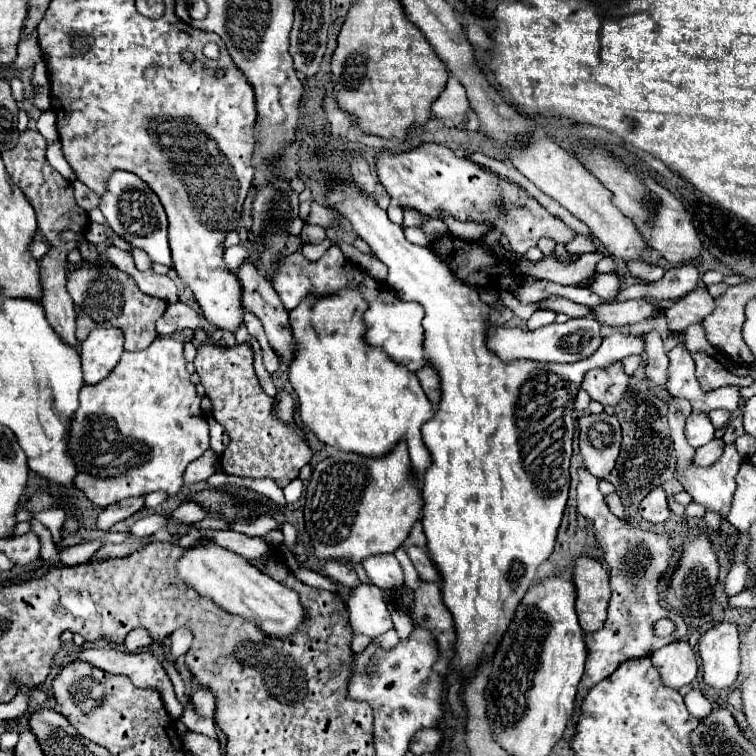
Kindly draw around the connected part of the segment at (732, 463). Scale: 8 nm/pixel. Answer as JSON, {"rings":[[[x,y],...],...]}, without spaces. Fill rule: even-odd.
{"rings":[[[730,443],[724,447],[720,461],[714,467],[702,469],[690,465],[688,471],[676,475],[684,489],[690,493],[694,503],[706,507],[706,513],[718,513],[720,521],[728,519],[734,491],[736,491],[736,473],[742,463],[736,445]]]}

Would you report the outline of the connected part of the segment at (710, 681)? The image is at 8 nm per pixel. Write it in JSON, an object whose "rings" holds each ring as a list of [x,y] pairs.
{"rings":[[[724,622],[716,625],[702,635],[698,645],[704,665],[704,683],[718,691],[732,691],[740,671],[738,625]]]}

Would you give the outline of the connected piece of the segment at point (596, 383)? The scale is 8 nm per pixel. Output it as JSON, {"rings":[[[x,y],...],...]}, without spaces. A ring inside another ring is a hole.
{"rings":[[[616,363],[614,367],[602,371],[588,371],[586,379],[582,381],[582,389],[598,403],[618,405],[624,395],[628,393],[628,375],[622,371],[622,365]]]}

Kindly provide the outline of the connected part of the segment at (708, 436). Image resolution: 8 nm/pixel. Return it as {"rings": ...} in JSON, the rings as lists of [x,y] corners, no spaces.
{"rings":[[[692,411],[692,415],[686,419],[686,439],[694,449],[698,449],[704,443],[710,443],[714,439],[714,427],[712,427],[708,415],[698,415]]]}

